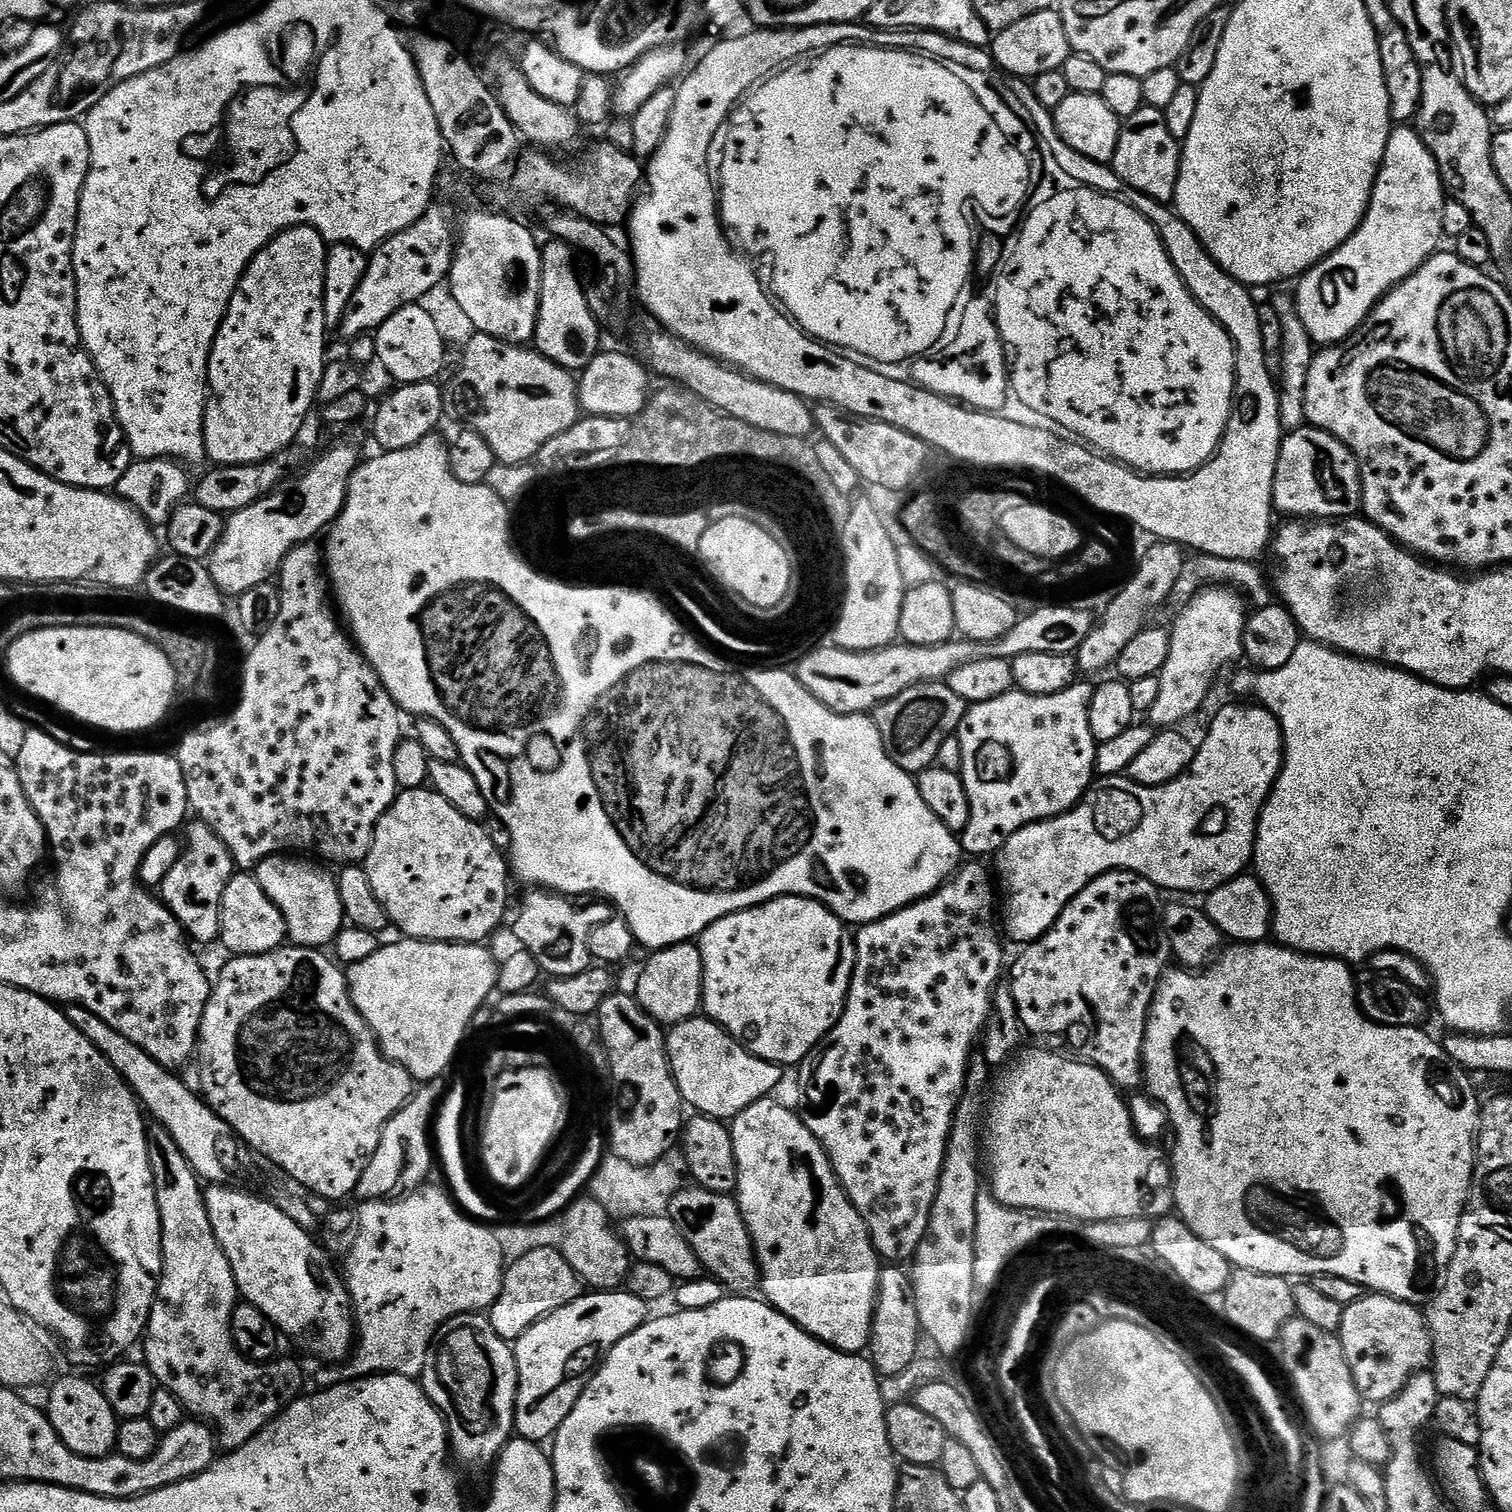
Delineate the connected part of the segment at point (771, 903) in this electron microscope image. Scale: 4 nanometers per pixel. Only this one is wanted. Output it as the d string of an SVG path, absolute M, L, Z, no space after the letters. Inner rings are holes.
M779 896L776 900L768 900L765 904L758 905L757 908L731 912L726 918L714 922L698 937L698 947L704 971L703 1015L719 1024L725 1032L729 1032L747 1052L762 1057L766 1062L781 1066L789 1066L788 1064L799 1066L810 1054L810 1050L820 1045L820 1041L828 1035L831 1028L840 1021L840 1015L844 1013L844 1002L848 999L848 987L856 965L856 942L844 921L837 918L830 908L816 900L808 900L804 896Z

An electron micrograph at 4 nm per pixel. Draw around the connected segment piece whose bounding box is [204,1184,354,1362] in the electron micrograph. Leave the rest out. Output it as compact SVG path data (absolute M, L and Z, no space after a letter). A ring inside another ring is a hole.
M213 1184L205 1191L204 1201L206 1202L206 1214L210 1218L210 1226L214 1230L214 1238L218 1238L218 1246L222 1246L222 1250L226 1254L226 1258L232 1267L232 1273L236 1279L236 1287L239 1295L243 1297L247 1303L254 1305L258 1310L262 1310L262 1314L266 1314L266 1318L270 1318L270 1322L285 1337L293 1336L294 1339L300 1340L300 1344L308 1352L313 1352L316 1356L321 1356L324 1362L344 1362L349 1359L350 1353L354 1348L354 1309L352 1306L352 1296L348 1293L348 1286L343 1275L336 1273L336 1268L332 1265L332 1260L316 1245L317 1237L313 1233L307 1232L293 1219L287 1218L286 1214L276 1206L271 1199L263 1200L260 1196L255 1196L252 1192L239 1192L241 1189L236 1186L227 1184Z

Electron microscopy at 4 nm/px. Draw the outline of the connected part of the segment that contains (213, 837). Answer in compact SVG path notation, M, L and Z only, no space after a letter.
M195 823L187 825L188 833L182 836L180 860L166 874L158 892L165 906L170 909L180 927L193 941L196 939L200 944L215 945L220 939L222 894L232 880L234 865L230 850L222 842L222 838L218 838L218 834L214 834L214 830L210 830L208 824Z

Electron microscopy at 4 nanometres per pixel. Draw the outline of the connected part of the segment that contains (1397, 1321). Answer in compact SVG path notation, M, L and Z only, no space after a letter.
M1365 1294L1362 1299L1345 1307L1342 1326L1338 1333L1350 1374L1354 1374L1354 1386L1360 1391L1361 1401L1368 1400L1373 1406L1394 1398L1410 1382L1415 1372L1423 1372L1432 1363L1432 1335L1428 1329L1425 1313L1417 1305L1407 1304L1393 1296Z

